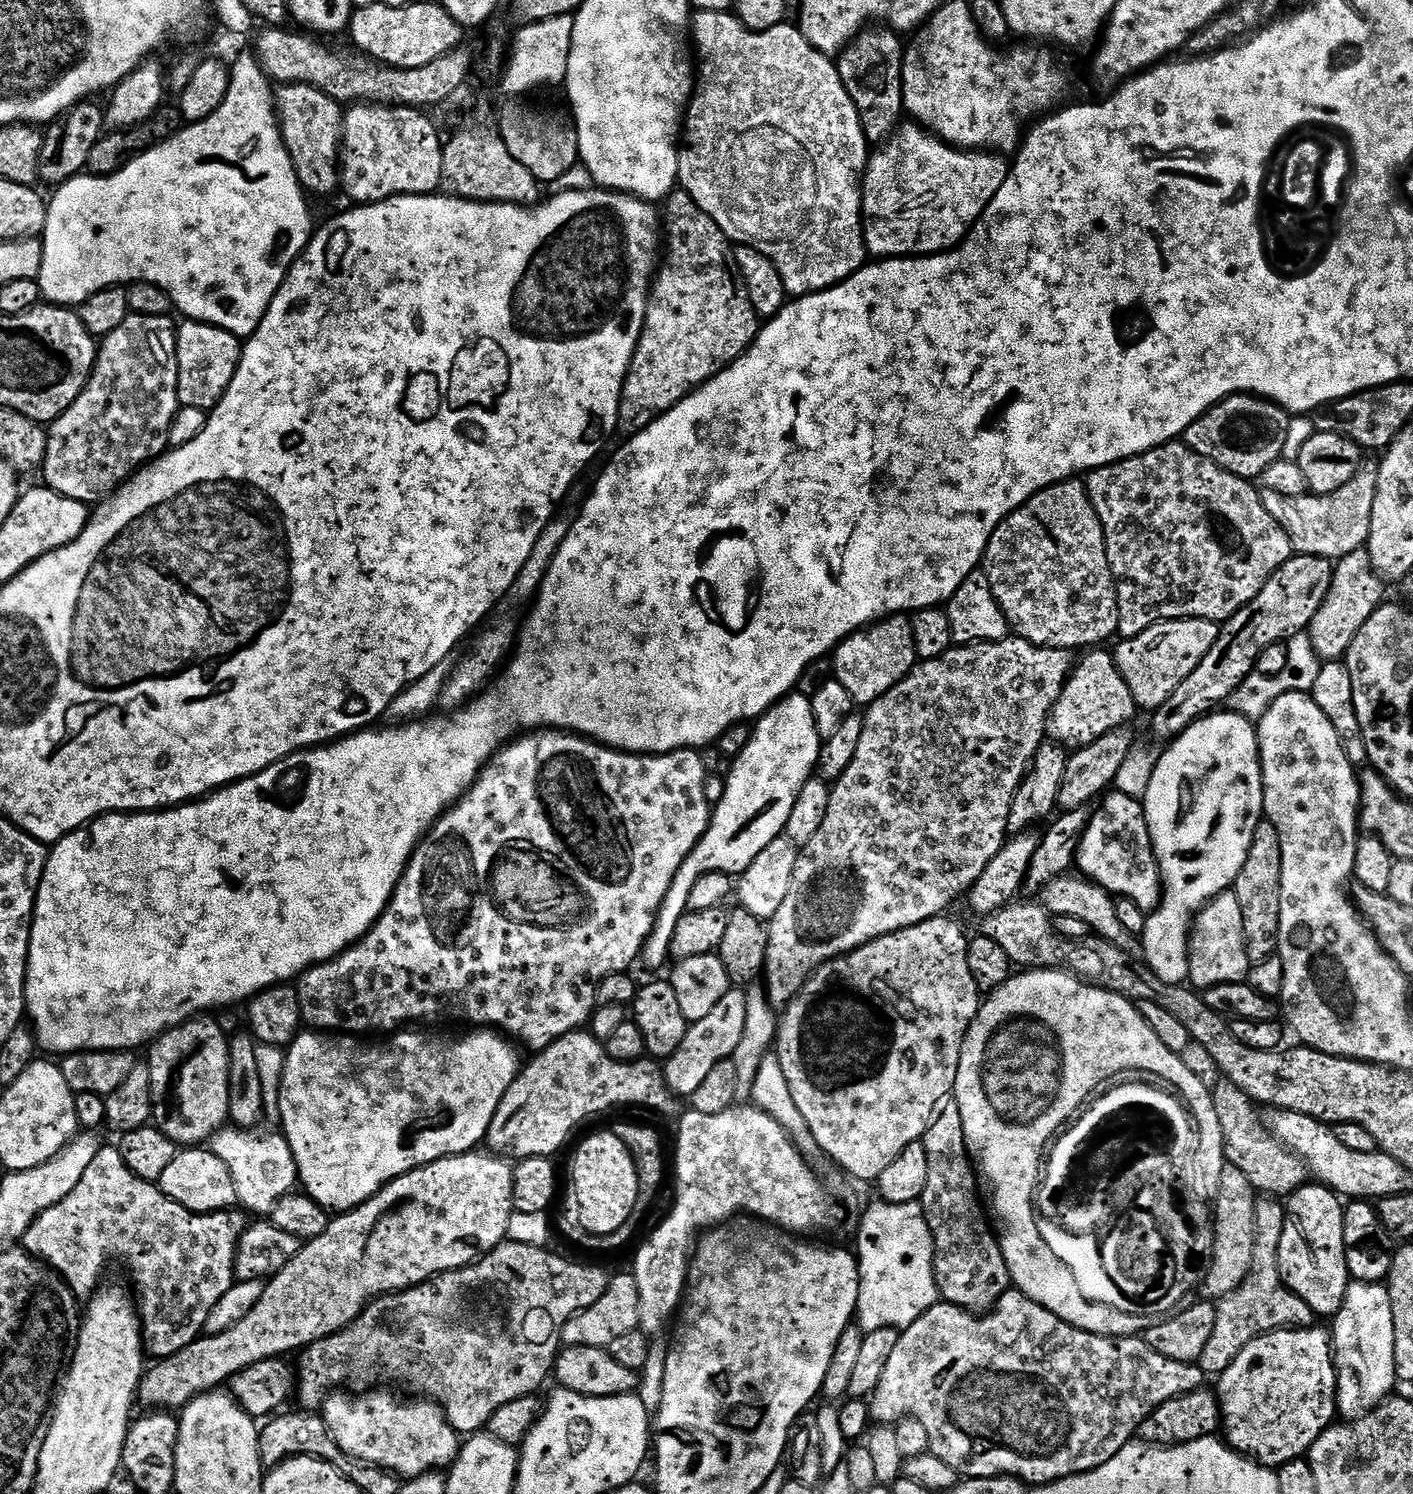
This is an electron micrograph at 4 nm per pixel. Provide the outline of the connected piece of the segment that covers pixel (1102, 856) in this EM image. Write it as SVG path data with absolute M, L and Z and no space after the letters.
M1115 790L1109 791L1099 803L1100 809L1091 813L1079 838L1078 864L1084 867L1083 875L1109 894L1133 900L1142 910L1155 909L1162 895L1162 881L1143 803Z

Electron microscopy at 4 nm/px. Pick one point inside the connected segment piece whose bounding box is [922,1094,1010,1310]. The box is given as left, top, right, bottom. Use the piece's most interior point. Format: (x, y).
(972, 1274)

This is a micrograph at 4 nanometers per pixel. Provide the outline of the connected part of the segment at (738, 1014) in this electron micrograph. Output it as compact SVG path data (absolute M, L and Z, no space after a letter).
M732 986L729 987L728 993L718 1001L718 1006L714 1006L714 1010L706 1014L706 1018L695 1021L689 1027L686 1038L682 1040L682 1046L678 1046L673 1056L667 1057L662 1068L669 1089L677 1097L692 1095L695 1097L702 1084L707 1082L711 1068L718 1066L718 1062L734 1056L746 1027L746 1012L747 991Z

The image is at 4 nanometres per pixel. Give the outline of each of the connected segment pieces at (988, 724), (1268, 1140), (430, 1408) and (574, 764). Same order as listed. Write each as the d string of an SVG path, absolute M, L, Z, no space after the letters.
M1015 634L1002 640L968 642L963 646L952 646L940 657L934 657L932 660L921 659L910 675L902 682L898 682L898 686L894 686L886 694L882 694L882 698L867 705L863 713L862 736L858 741L853 761L846 767L840 780L831 785L826 818L822 818L818 834L814 834L814 838L810 838L810 842L806 842L799 849L794 862L794 878L790 878L790 894L786 894L782 906L778 906L778 914L774 914L766 924L768 945L762 971L762 984L766 989L768 1003L773 1009L787 1009L793 998L803 990L804 983L812 977L812 973L826 961L833 960L835 956L844 956L866 942L877 940L886 934L918 926L922 922L933 920L935 916L947 913L949 911L947 908L960 895L961 899L975 886L987 864L1006 843L1006 837L1009 835L1007 818L1010 817L1015 792L1032 767L1032 760L1038 754L1039 748L1046 741L1048 715L1058 702L1073 667L1074 656L1069 649L1037 648L1029 640L1022 640Z
M1221 1082L1211 1089L1212 1105L1216 1107L1218 1120L1222 1124L1224 1154L1227 1163L1233 1164L1256 1189L1257 1193L1287 1198L1309 1183L1308 1165L1291 1151L1282 1141L1277 1140L1269 1125L1262 1119L1261 1109L1255 1100L1236 1084Z
M348 1390L333 1391L325 1399L322 1417L333 1442L348 1460L361 1460L364 1466L384 1469L400 1478L435 1473L455 1462L462 1436L444 1417L443 1408L424 1398L412 1398L416 1400L407 1404L388 1392L376 1392L380 1390L368 1390L363 1394L344 1391Z
M532 730L505 744L489 760L480 779L429 828L427 836L412 853L408 869L376 925L357 944L339 952L333 960L314 965L299 977L295 990L302 1006L303 1023L309 1029L329 1034L395 1034L405 1026L419 1025L416 1024L419 1020L461 1020L464 1024L472 1024L468 1026L499 1030L513 1041L521 1040L533 1053L550 1047L566 1034L581 1031L598 1007L598 982L612 973L627 973L628 967L641 959L644 943L656 924L666 892L686 858L706 834L713 805L706 798L710 772L704 769L700 756L703 755L694 748L659 754L621 752L599 740L589 740L567 730Z

